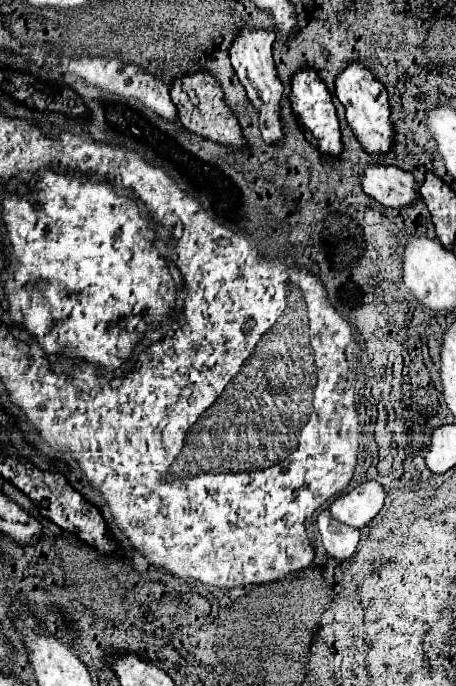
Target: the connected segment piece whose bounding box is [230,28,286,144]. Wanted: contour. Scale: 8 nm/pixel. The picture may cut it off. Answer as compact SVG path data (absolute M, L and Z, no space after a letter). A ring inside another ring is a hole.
M244 28L244 32L240 32L240 36L234 40L232 50L230 50L230 62L232 68L238 74L238 80L242 82L242 86L248 92L248 100L254 104L254 108L260 112L260 130L262 130L262 140L266 144L278 144L280 140L284 140L284 124L282 124L282 92L284 86L278 78L278 70L276 64L272 60L272 42L274 42L274 32L266 32L266 30L248 30Z

